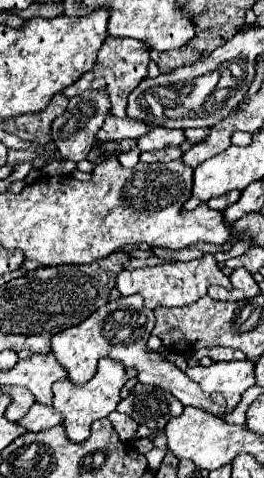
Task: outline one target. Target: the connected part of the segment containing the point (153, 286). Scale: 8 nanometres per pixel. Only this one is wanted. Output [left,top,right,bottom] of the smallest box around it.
[116,253,230,309]

